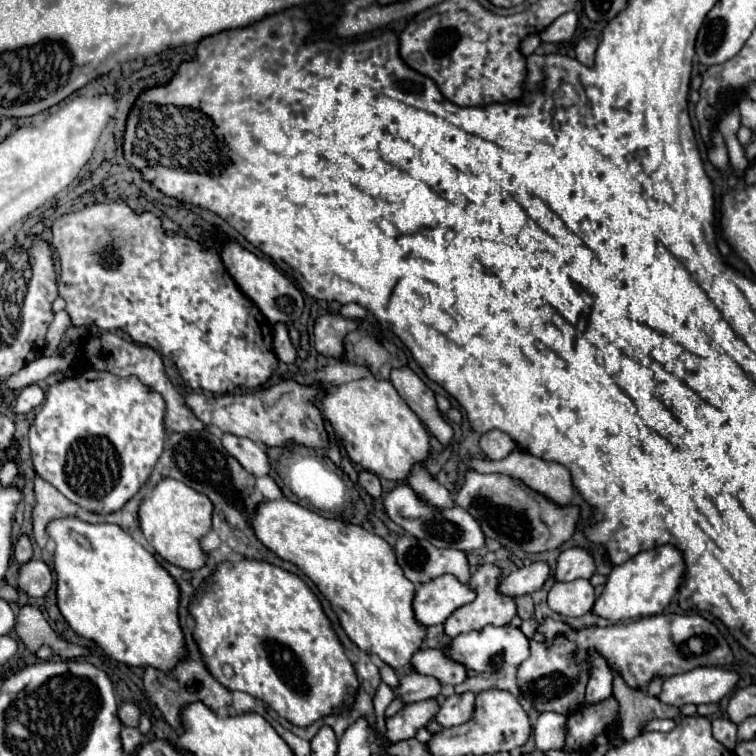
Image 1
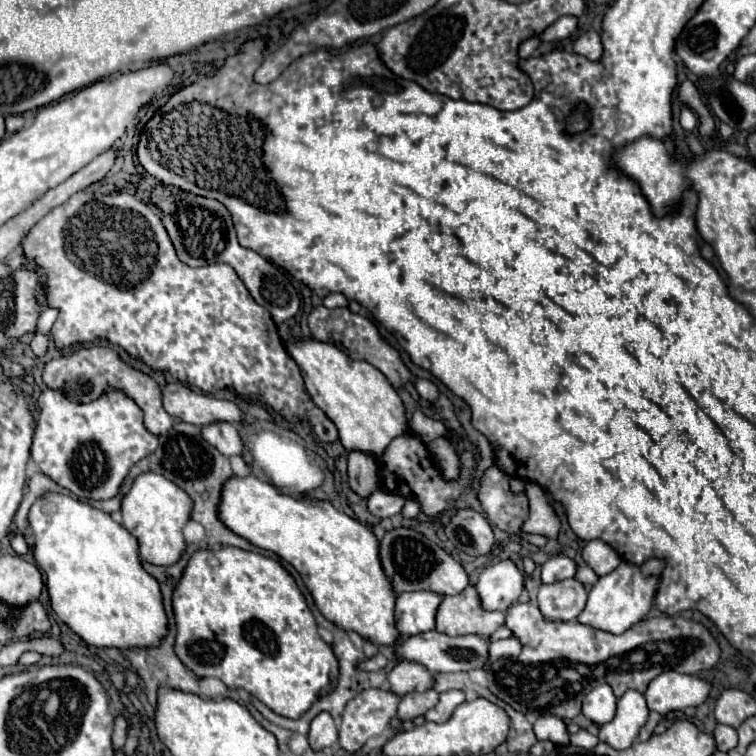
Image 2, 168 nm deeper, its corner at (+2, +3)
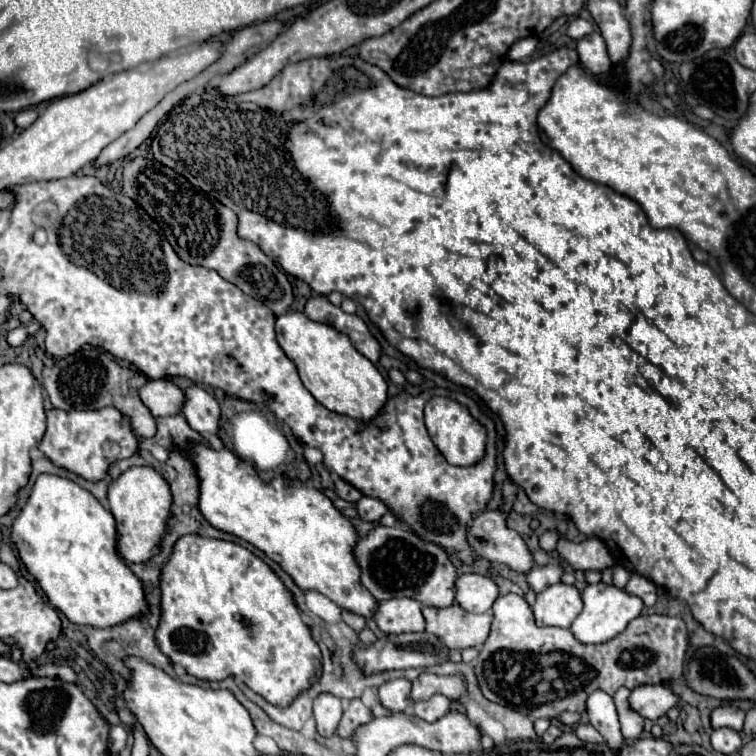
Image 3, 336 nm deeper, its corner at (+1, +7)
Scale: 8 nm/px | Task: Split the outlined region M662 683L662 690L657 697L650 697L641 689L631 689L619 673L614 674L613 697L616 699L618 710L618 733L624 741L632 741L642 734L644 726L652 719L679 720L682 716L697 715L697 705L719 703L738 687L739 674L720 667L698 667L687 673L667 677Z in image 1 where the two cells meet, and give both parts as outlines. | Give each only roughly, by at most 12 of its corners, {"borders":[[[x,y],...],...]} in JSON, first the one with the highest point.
{"borders":[[[698,667],[667,677],[657,696],[671,707],[719,703],[739,674]],[[614,674],[618,733],[624,741],[642,734],[652,719],[697,715],[695,705],[663,704],[631,689]]]}

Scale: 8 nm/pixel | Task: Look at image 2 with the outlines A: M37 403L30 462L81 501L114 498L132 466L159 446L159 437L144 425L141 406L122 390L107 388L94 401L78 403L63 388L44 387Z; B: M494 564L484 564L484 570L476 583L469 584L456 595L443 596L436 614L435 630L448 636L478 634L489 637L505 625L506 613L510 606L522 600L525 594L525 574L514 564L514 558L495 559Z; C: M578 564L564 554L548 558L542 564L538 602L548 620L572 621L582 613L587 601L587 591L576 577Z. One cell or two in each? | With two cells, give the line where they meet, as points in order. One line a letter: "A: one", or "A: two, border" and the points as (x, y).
A: one
B: two, border (473, 584), (479, 602), (486, 609), (504, 611)
C: two, border (575, 577), (568, 577), (551, 583), (542, 583)

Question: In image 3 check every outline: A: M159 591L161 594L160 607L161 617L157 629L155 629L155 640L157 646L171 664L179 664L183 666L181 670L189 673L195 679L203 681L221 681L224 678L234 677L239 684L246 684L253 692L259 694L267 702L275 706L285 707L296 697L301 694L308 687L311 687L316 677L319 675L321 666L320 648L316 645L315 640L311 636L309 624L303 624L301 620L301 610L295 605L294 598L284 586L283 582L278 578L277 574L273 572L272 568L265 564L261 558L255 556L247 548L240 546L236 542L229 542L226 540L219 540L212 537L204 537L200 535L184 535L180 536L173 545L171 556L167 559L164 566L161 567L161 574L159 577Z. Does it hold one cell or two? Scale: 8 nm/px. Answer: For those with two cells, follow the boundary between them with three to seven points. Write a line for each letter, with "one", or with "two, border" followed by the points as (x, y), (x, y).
A: one

